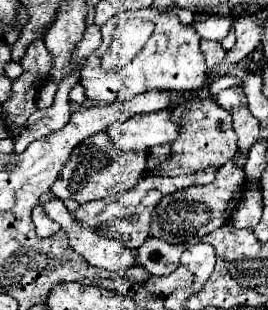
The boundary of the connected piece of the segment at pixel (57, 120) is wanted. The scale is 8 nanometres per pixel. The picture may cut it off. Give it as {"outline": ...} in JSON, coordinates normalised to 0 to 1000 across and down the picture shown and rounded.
{"outline":[[[261,239],[239,258],[216,265],[216,297],[209,297],[209,323],[187,348],[164,355],[134,355],[97,406],[90,426],[75,426],[75,445],[60,445],[60,497],[90,490],[104,477],[104,465],[119,465],[142,445],[164,445],[224,413],[239,413],[239,400],[254,400],[261,381],[261,342],[254,342],[254,297],[269,290],[269,277],[284,277],[299,258],[299,239]]]}

